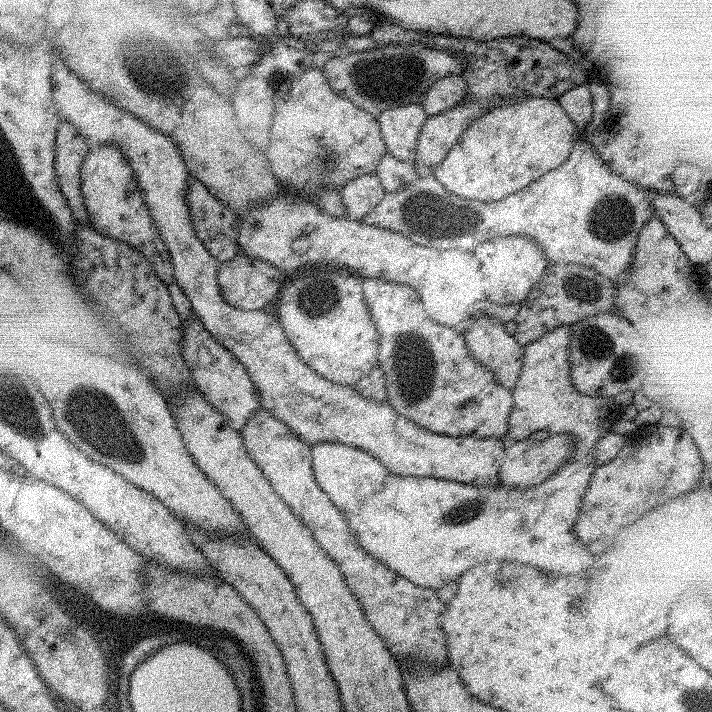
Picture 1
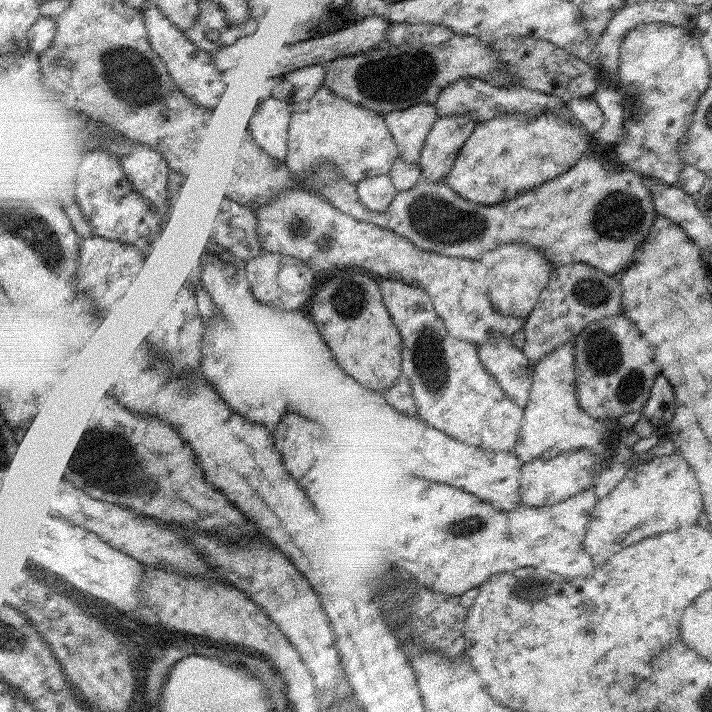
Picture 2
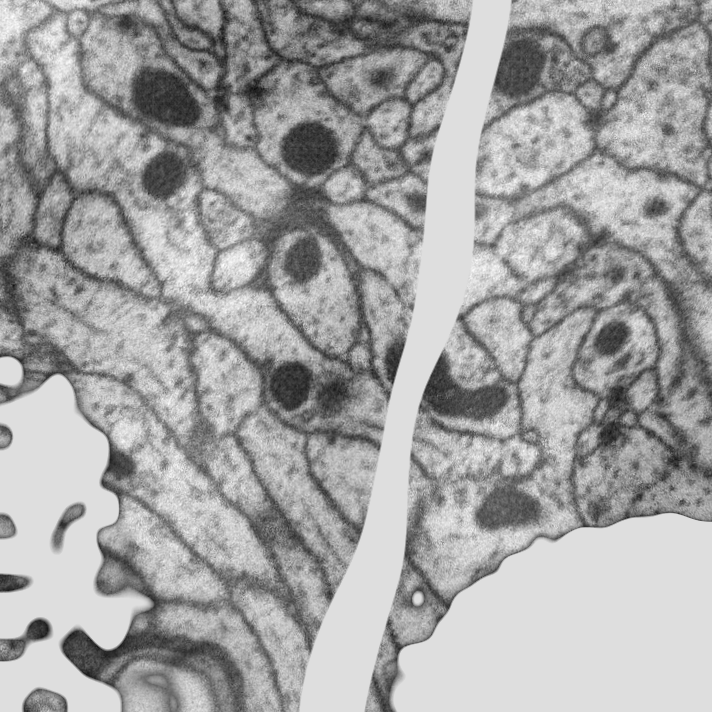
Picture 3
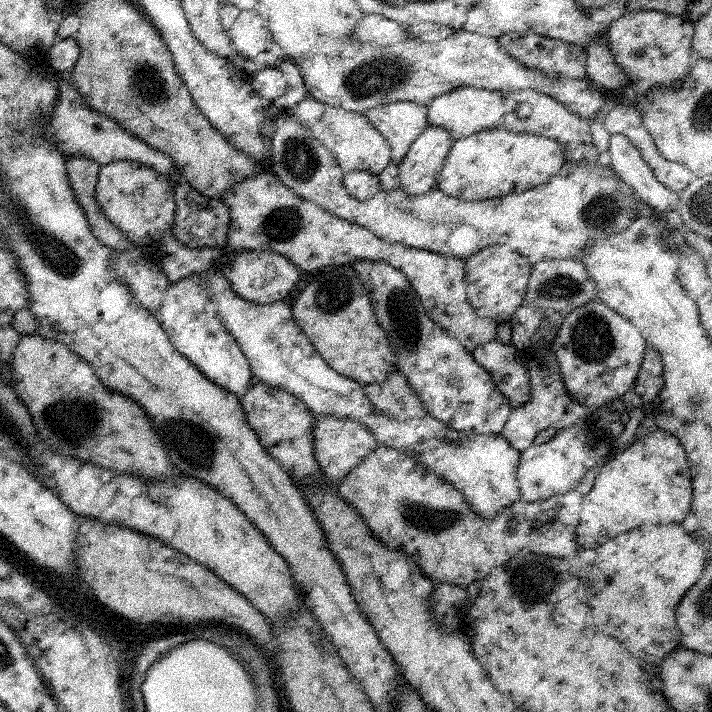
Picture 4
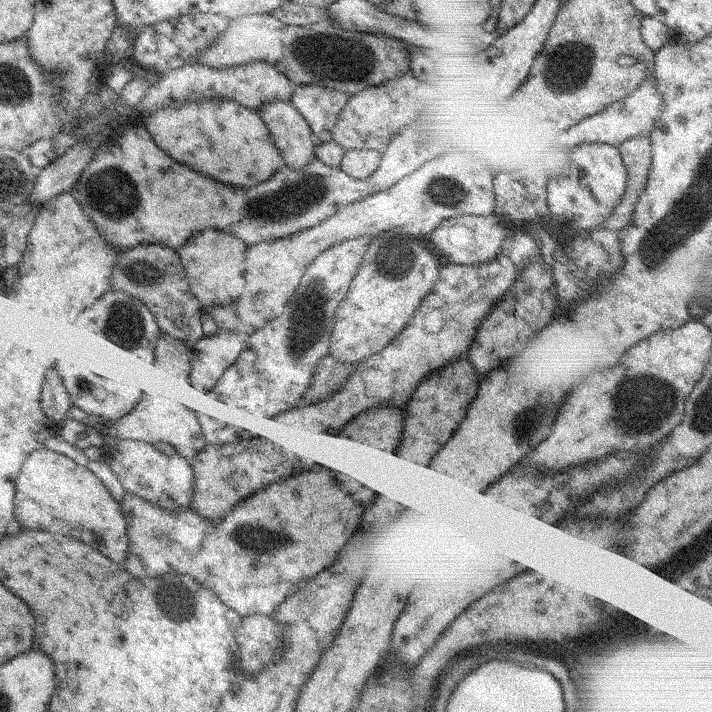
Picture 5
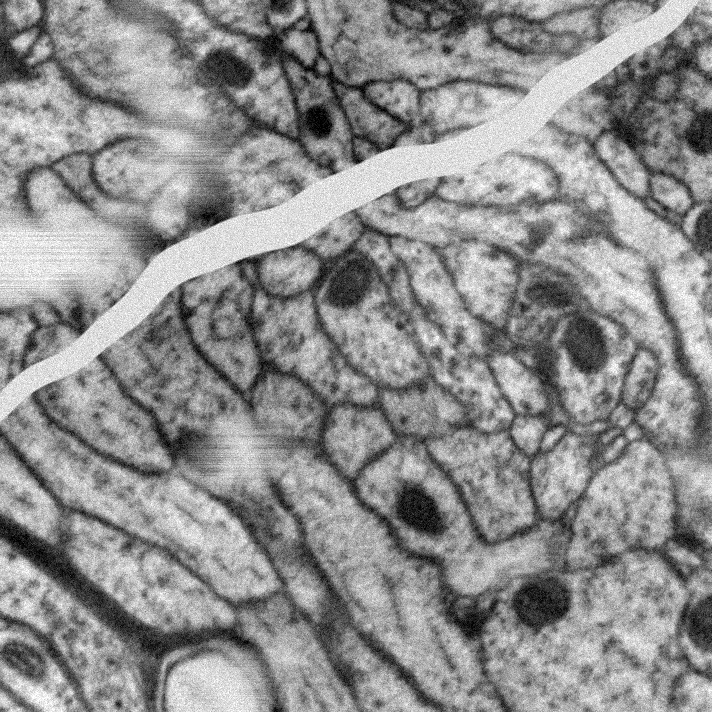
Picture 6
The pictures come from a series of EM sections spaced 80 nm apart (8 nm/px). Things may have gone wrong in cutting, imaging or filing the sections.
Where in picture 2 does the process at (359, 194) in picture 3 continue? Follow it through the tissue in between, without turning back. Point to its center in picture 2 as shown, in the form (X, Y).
(375, 194)

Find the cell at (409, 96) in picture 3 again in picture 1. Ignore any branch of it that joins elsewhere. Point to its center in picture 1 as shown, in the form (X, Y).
(447, 93)

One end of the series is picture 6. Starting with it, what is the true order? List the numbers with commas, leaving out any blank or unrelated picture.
6, 4, 5, 2, 1, 3

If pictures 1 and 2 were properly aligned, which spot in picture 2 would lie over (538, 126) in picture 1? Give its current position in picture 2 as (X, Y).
(547, 128)

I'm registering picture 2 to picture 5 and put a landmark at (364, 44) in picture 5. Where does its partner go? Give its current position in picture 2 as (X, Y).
(364, 63)

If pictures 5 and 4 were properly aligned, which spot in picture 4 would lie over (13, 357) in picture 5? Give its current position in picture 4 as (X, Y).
(691, 341)

